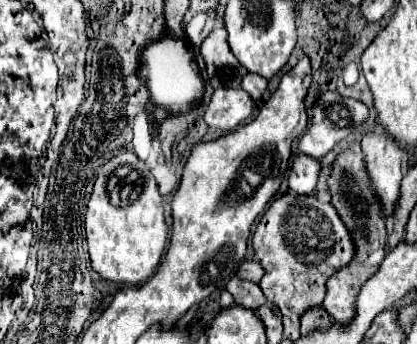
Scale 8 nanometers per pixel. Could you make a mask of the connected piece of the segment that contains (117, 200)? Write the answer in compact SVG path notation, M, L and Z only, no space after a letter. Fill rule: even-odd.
M123 149L99 167L87 205L85 229L91 265L103 279L135 287L153 275L165 251L167 225L155 177L133 151Z

